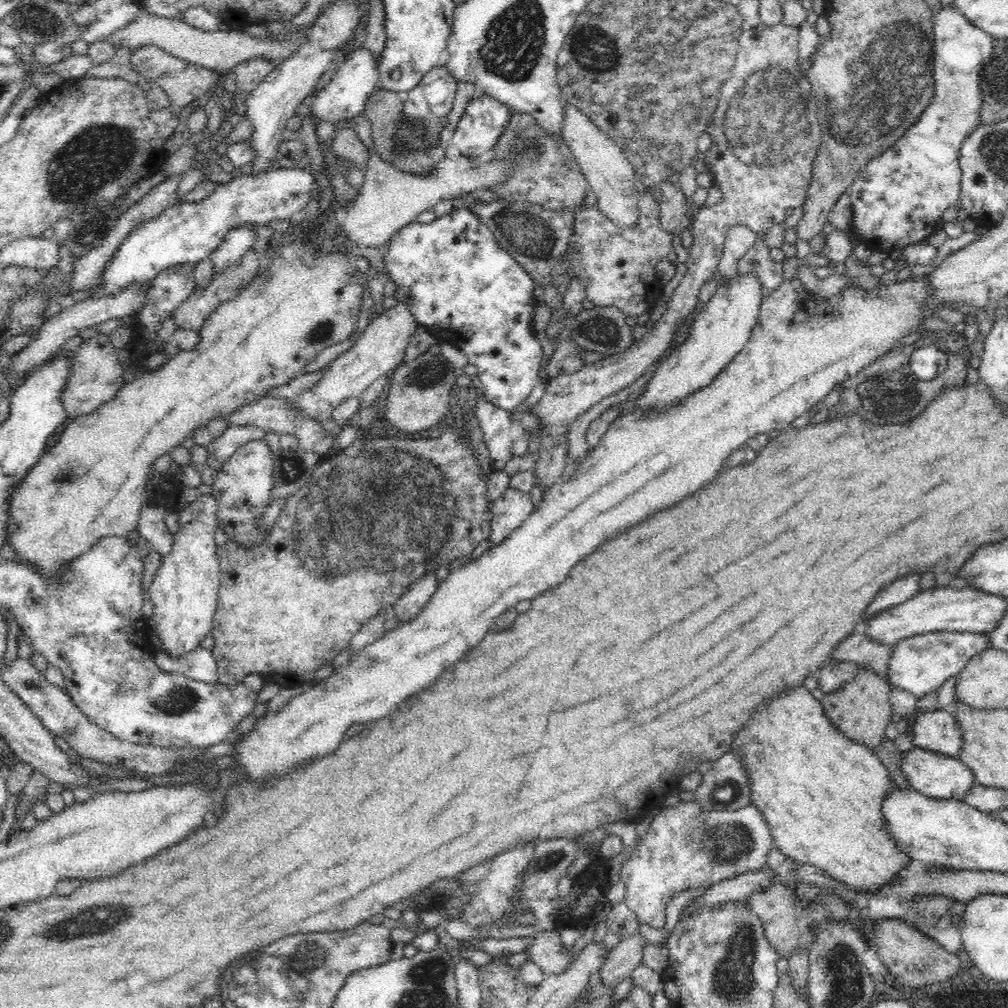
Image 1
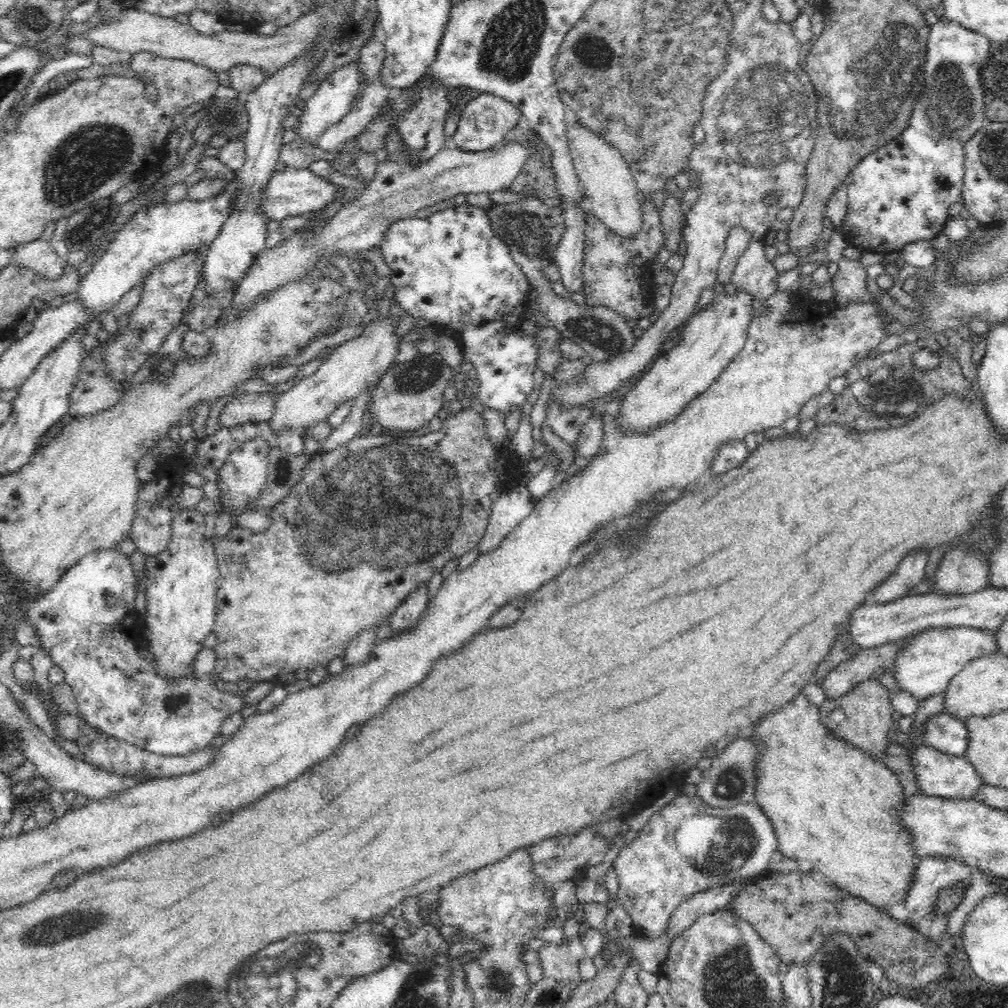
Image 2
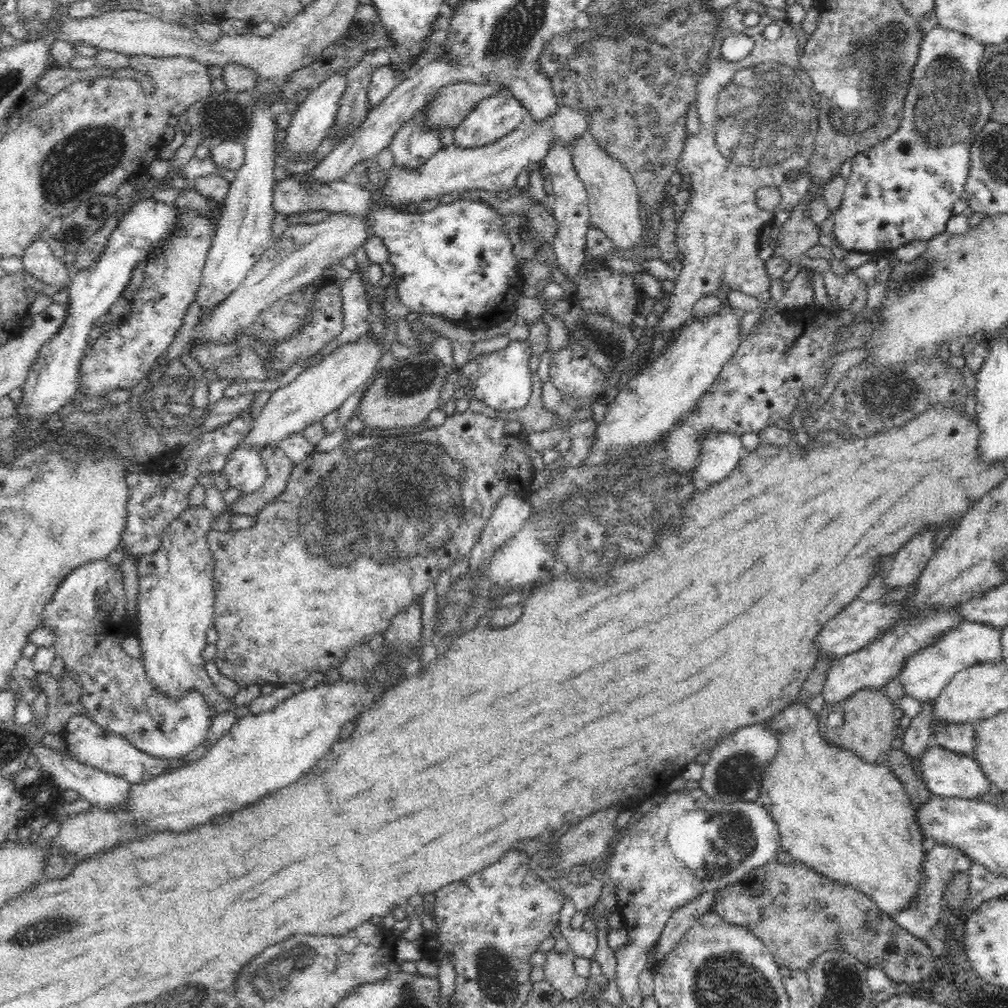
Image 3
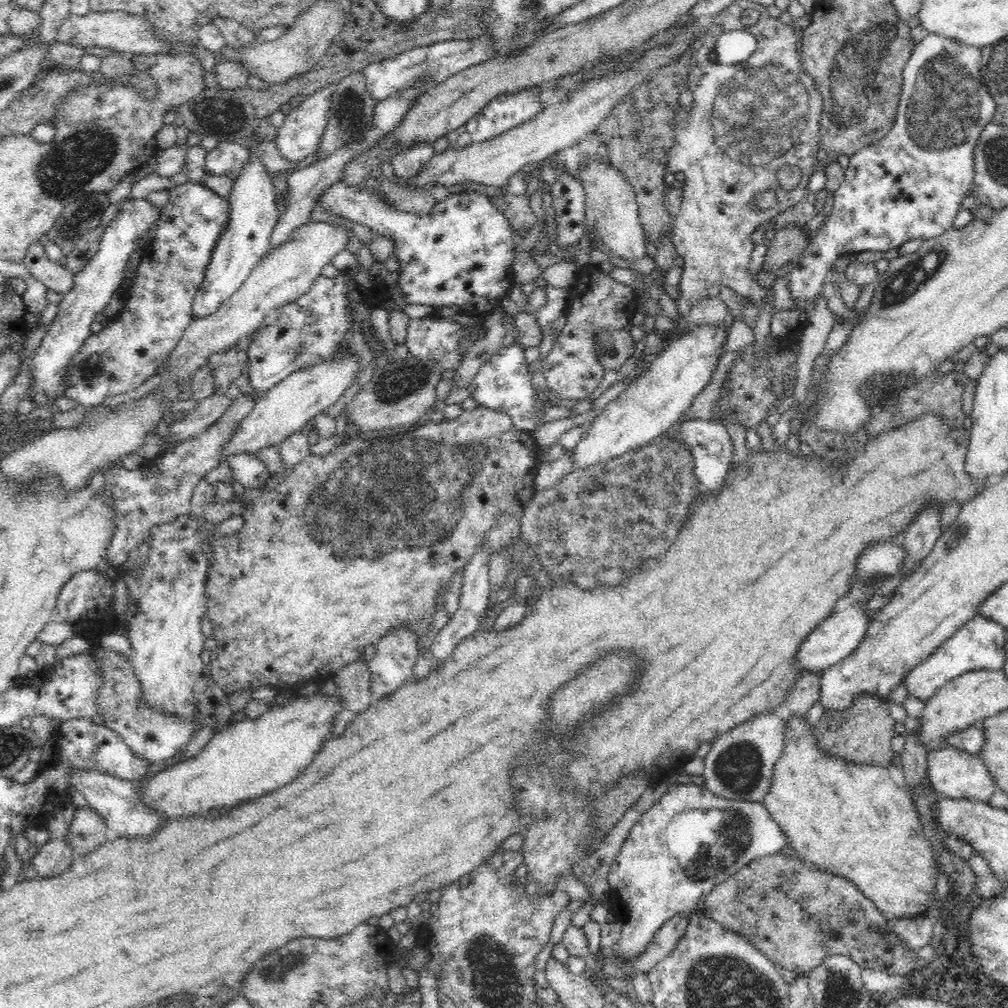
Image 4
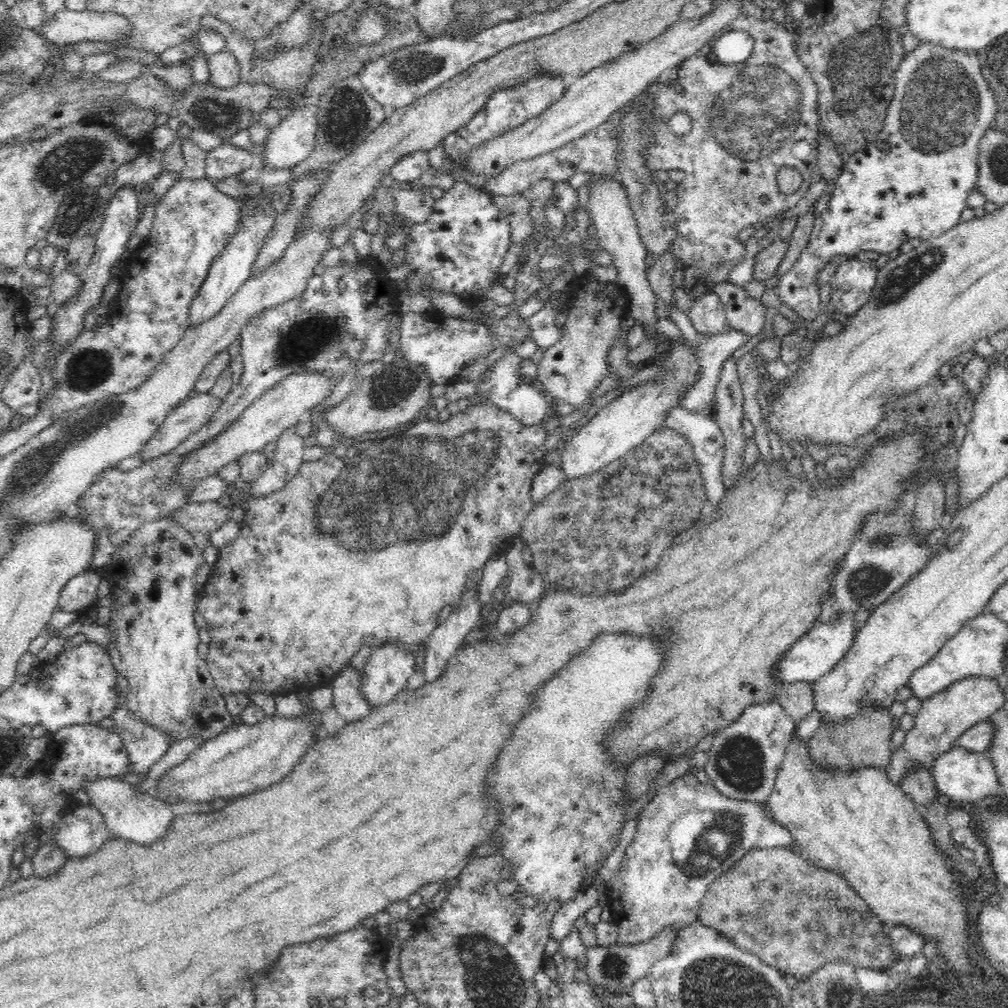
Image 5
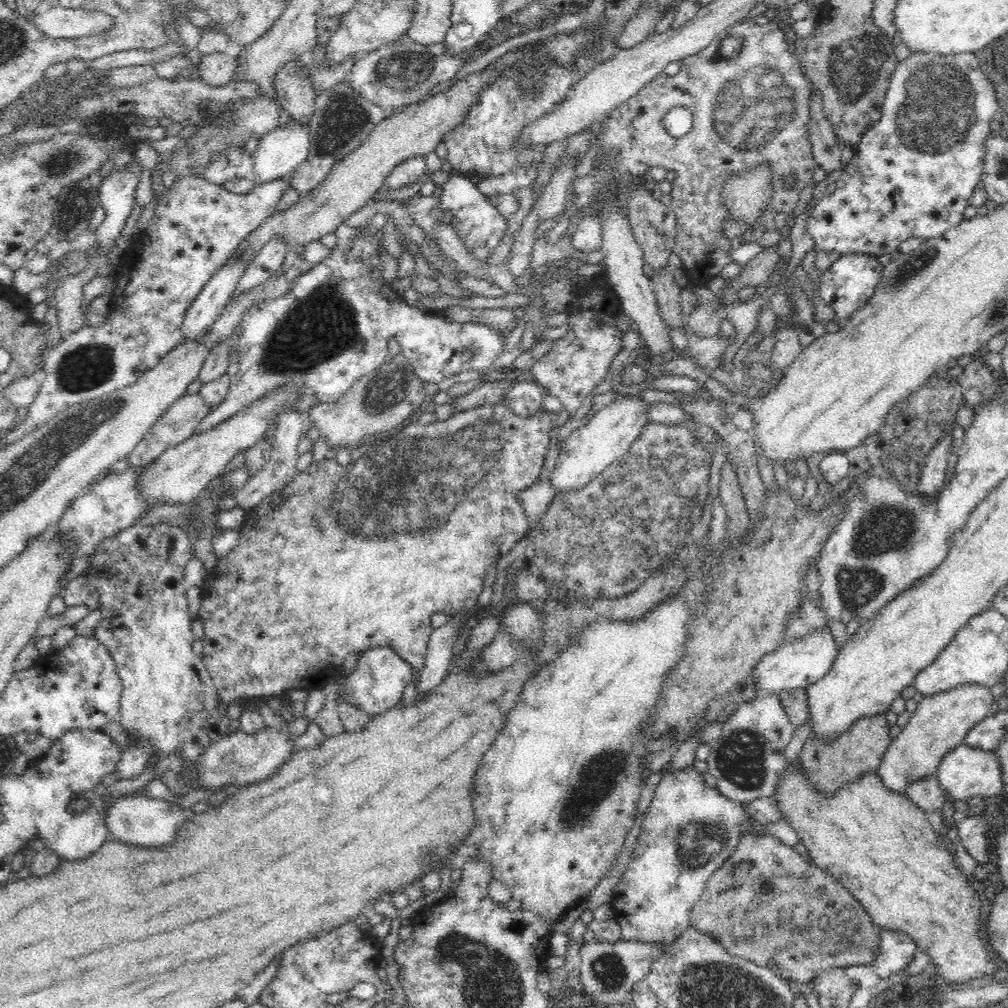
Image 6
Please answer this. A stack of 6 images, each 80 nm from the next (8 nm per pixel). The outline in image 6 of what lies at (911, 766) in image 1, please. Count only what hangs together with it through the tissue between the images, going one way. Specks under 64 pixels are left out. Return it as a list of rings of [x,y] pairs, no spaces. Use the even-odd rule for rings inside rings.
[[[964,742],[951,749],[943,757],[935,776],[940,781],[940,786],[950,801],[957,798],[968,801],[974,796],[996,796],[996,794],[1001,794],[1004,791],[1000,759],[996,756],[996,752],[972,747]]]

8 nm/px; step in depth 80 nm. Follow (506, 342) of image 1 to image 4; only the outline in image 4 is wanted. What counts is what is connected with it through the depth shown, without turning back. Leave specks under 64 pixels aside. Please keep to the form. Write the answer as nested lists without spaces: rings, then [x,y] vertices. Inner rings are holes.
[[[336,182],[324,191],[317,200],[317,206],[362,223],[372,230],[375,237],[382,235],[394,242],[400,274],[393,282],[400,286],[406,302],[410,304],[428,304],[432,308],[455,304],[468,315],[485,317],[500,308],[500,299],[507,297],[508,289],[515,284],[512,272],[515,254],[513,228],[506,216],[491,202],[488,190],[474,187],[472,192],[452,193],[446,200],[437,202],[429,214],[421,217],[388,206],[364,186],[359,188]],[[515,343],[511,347],[501,348],[501,351],[484,365],[475,374],[471,385],[467,386],[472,398],[486,408],[502,411],[511,416],[512,423],[520,430],[532,433],[540,424],[540,406],[544,402],[536,399],[535,385],[530,381],[528,363],[524,357],[524,348]]]

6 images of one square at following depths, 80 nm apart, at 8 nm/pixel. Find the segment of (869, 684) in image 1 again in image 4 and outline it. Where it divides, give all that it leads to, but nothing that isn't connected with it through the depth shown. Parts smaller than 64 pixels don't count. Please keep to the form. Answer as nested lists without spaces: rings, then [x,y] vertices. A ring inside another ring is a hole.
[[[860,694],[853,700],[852,706],[846,710],[842,710],[842,712],[825,710],[814,729],[817,746],[819,746],[820,750],[823,750],[824,754],[831,754],[831,756],[837,756],[856,764],[888,767],[895,756],[890,744],[892,744],[892,738],[896,735],[894,732],[895,721],[892,715],[890,715],[888,703],[882,698],[877,698],[871,694]]]

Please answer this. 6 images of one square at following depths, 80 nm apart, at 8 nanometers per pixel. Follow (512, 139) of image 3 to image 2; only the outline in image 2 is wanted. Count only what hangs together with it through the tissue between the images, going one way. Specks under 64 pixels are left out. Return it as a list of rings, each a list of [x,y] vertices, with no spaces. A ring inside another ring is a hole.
[[[516,142],[476,152],[458,147],[443,147],[430,160],[416,166],[390,160],[378,162],[378,174],[374,176],[374,180],[367,182],[368,186],[360,193],[359,198],[342,207],[330,220],[326,220],[324,226],[315,225],[310,231],[296,231],[272,248],[265,249],[245,277],[238,282],[237,291],[223,314],[238,314],[254,306],[260,298],[266,298],[276,288],[304,278],[306,274],[316,270],[320,258],[329,260],[336,252],[357,256],[361,250],[380,247],[383,234],[389,229],[391,222],[414,217],[422,208],[431,207],[459,194],[491,194],[497,190],[507,190],[524,168],[530,154],[532,147]]]

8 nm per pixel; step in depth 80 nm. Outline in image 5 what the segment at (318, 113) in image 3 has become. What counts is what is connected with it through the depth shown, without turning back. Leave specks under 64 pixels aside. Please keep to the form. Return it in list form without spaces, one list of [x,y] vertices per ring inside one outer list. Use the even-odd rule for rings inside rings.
[[[311,99],[306,107],[292,110],[291,116],[271,128],[270,135],[263,143],[261,161],[257,161],[259,167],[282,170],[306,160],[316,145],[317,111],[316,99]]]

